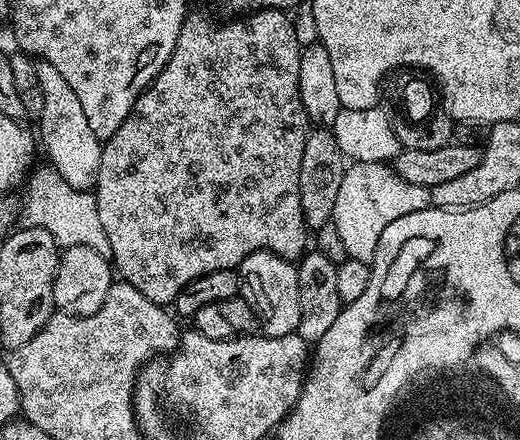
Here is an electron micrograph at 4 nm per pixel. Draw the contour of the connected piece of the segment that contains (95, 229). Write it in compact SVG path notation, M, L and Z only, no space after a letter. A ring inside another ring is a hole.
M38 168L26 177L22 185L24 188L23 192L21 191L18 215L22 227L49 230L49 234L53 234L56 243L63 248L89 246L89 250L97 250L97 254L110 257L109 239L105 236L104 227L101 226L94 191L74 189L61 178L61 174L57 174L55 168Z

